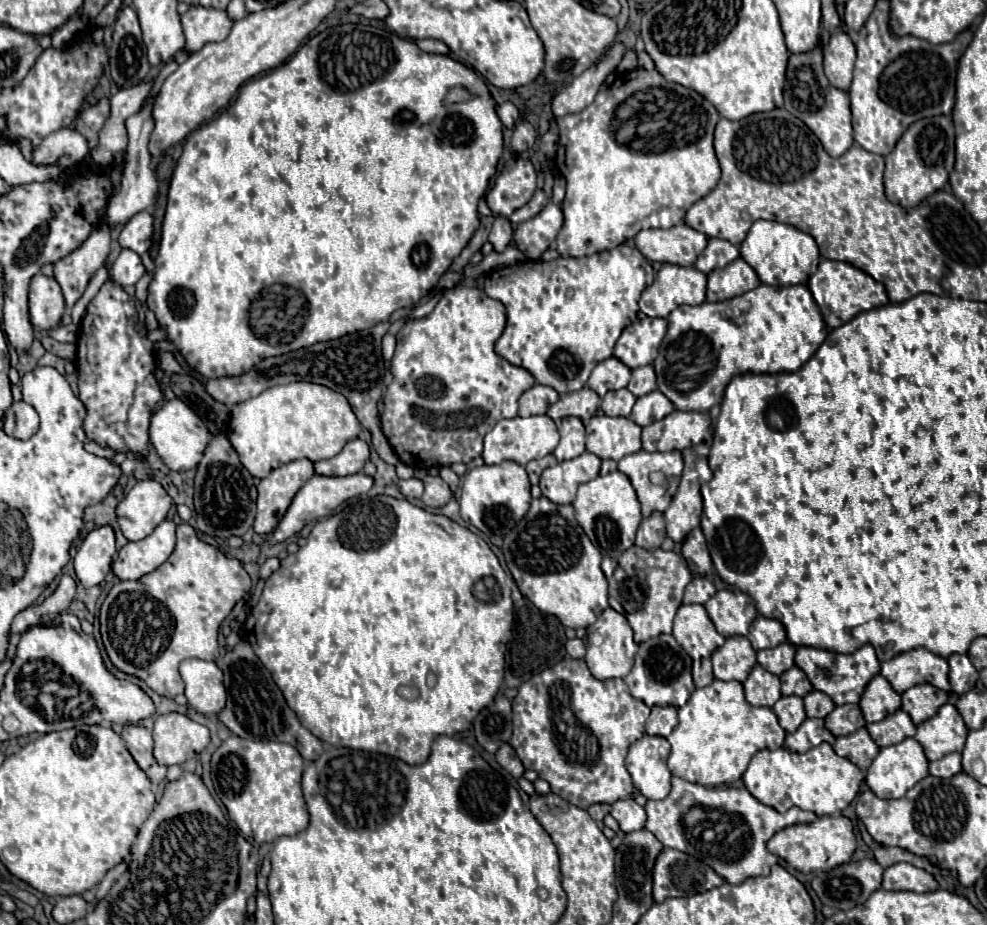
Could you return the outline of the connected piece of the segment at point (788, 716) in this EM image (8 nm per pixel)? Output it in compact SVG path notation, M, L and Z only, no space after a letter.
M782 696L774 706L772 706L774 714L778 716L780 726L786 732L794 732L804 720L806 720L806 712L804 712L804 702L800 696Z

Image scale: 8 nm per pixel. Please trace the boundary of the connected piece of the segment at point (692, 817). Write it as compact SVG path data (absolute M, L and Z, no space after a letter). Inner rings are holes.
M672 776L672 792L664 800L648 800L644 810L648 814L646 830L666 848L700 858L730 884L740 884L750 876L768 876L778 856L766 850L766 842L788 824L794 826L818 818L814 812L800 808L790 808L780 814L758 802L746 788L706 788L678 776Z

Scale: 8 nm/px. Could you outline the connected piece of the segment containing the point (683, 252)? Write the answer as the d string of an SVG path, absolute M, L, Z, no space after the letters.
M678 224L668 230L640 230L636 236L636 248L654 262L668 262L680 266L692 266L698 254L706 248L708 236L686 226Z

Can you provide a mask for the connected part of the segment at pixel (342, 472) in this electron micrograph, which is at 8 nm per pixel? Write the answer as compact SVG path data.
M360 438L350 440L344 450L330 458L330 460L320 460L314 464L314 472L322 476L350 476L358 474L364 466L364 462L370 458L368 444L362 442Z

